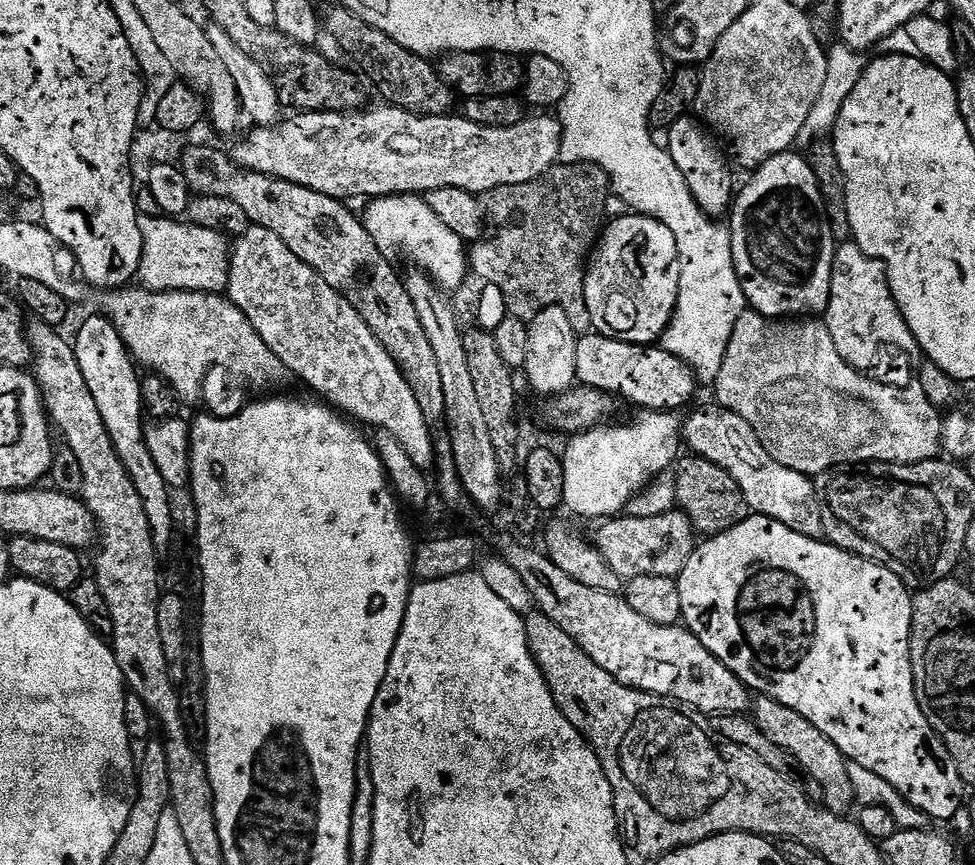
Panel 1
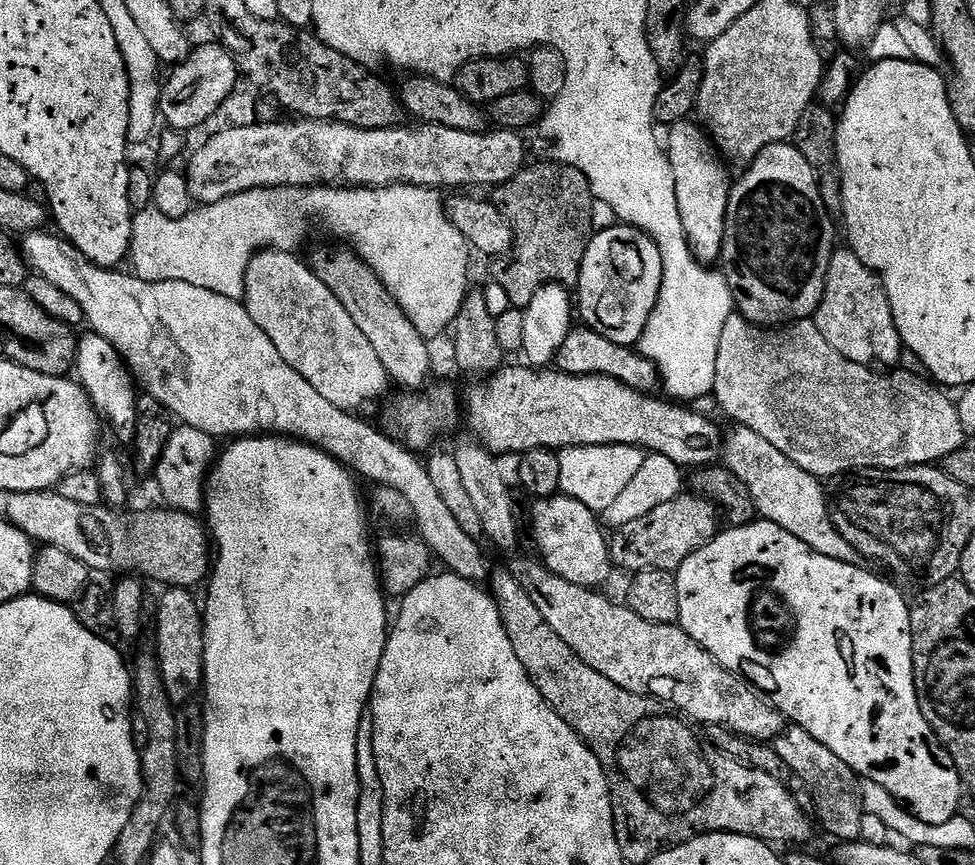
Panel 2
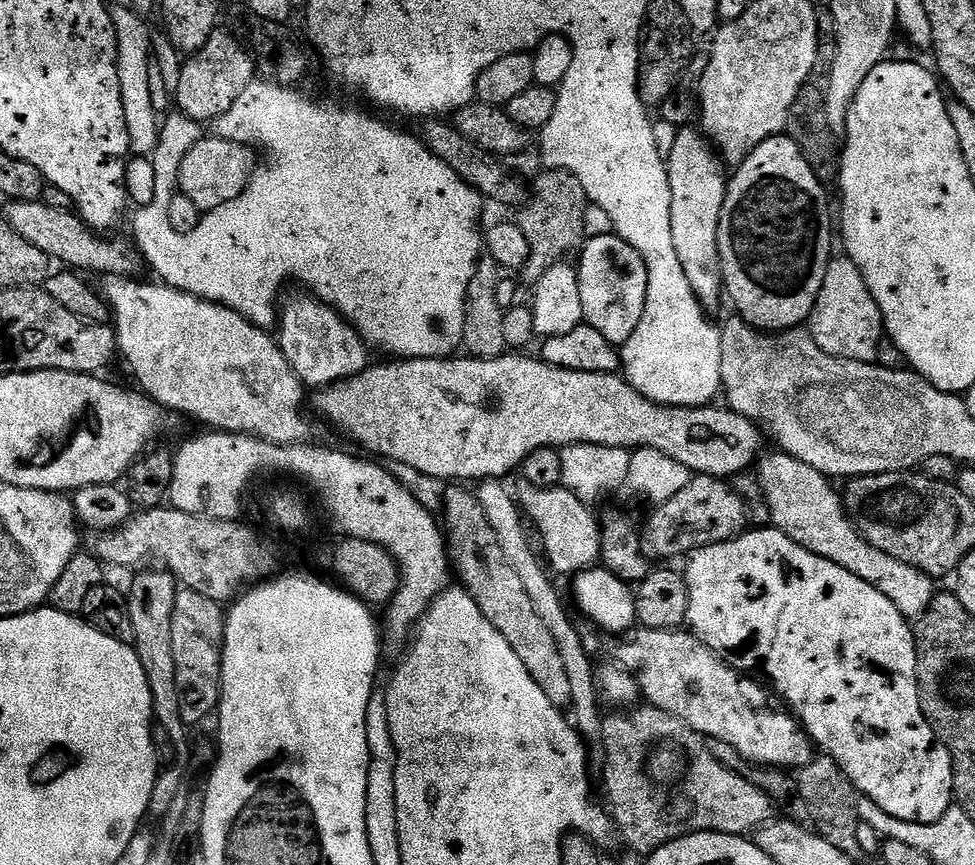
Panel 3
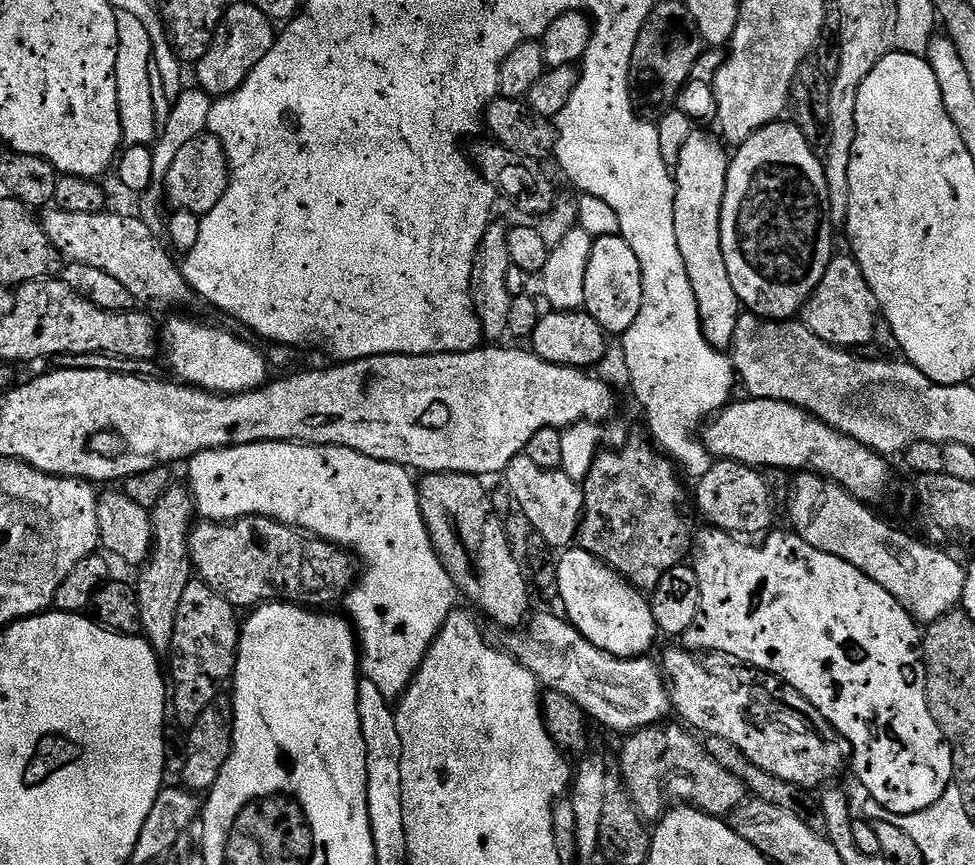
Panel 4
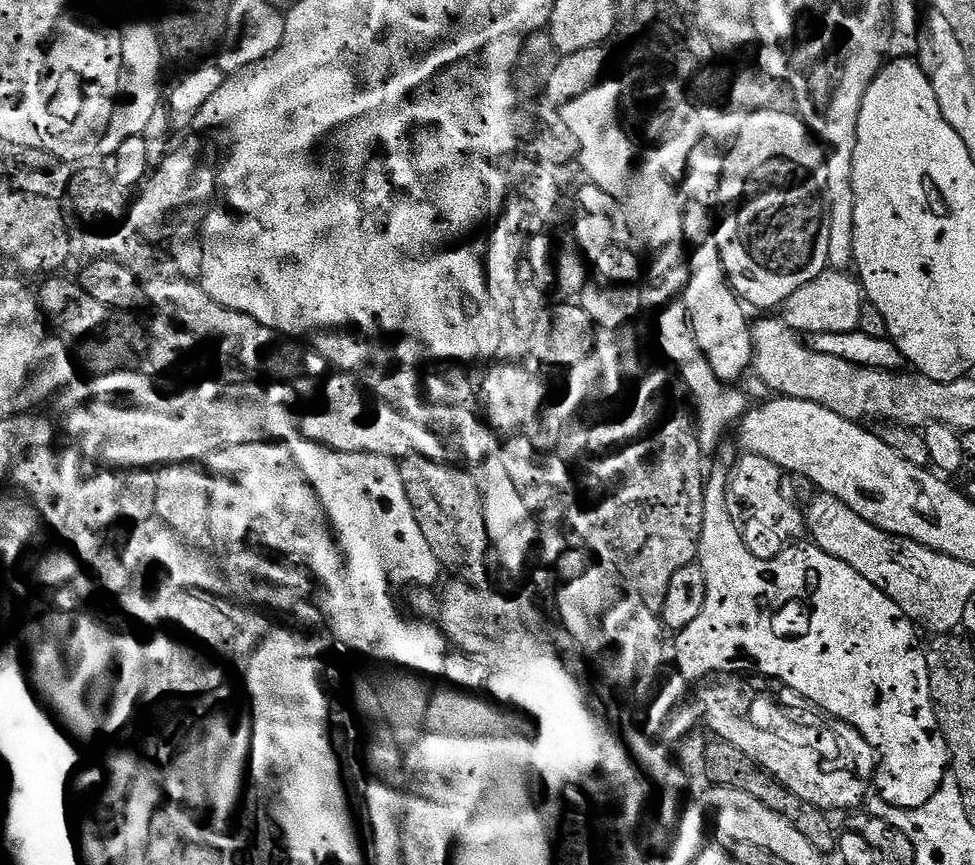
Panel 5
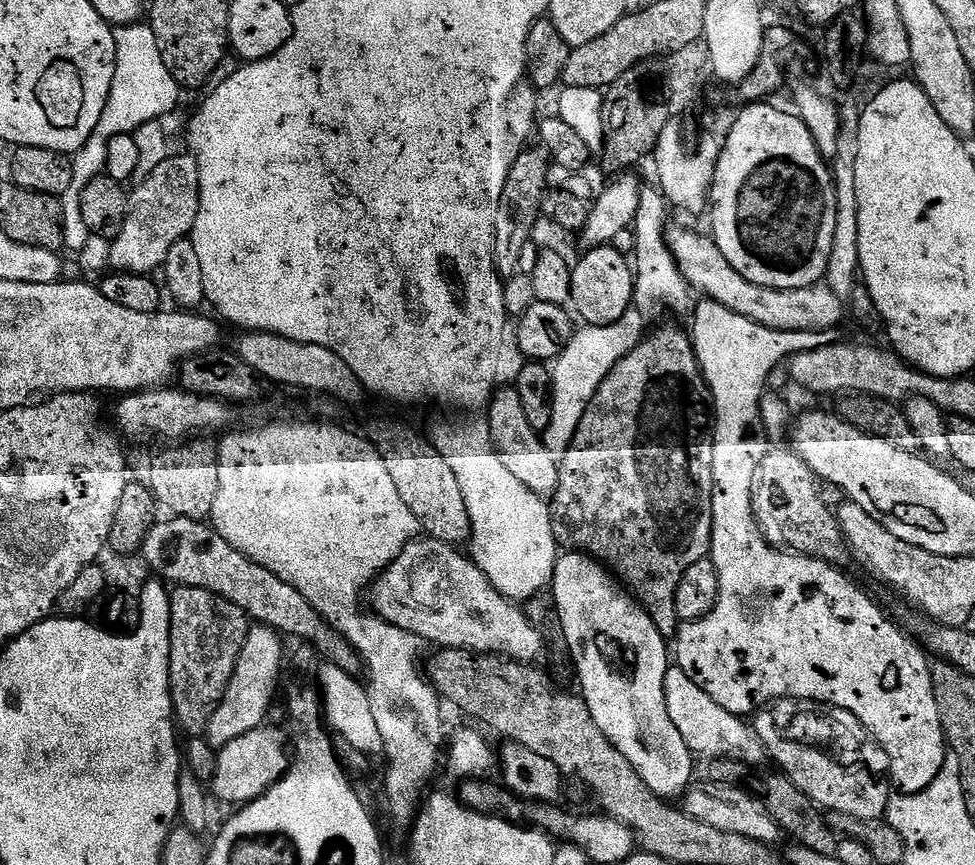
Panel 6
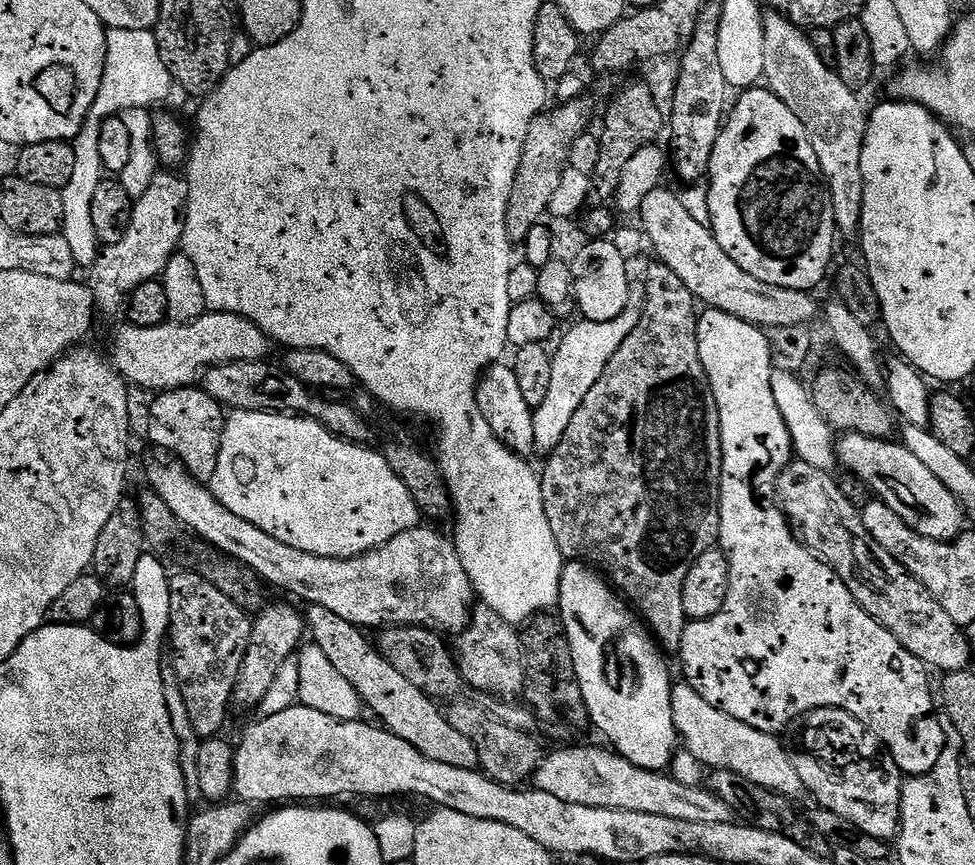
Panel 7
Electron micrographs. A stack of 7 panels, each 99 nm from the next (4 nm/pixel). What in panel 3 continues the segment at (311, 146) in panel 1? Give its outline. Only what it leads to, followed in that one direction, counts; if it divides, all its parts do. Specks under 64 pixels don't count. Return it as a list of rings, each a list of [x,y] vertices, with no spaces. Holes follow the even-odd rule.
[[[215,134],[205,135],[182,161],[179,191],[190,198],[201,213],[209,212],[238,198],[238,194],[246,190],[257,163],[257,153],[249,145],[236,140],[223,140]]]

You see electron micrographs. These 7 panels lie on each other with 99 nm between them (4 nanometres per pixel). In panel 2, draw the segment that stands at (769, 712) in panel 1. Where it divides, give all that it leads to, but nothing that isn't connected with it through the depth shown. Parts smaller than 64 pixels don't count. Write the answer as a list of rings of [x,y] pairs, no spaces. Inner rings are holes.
[[[795,726],[776,737],[774,741],[776,752],[796,771],[796,776],[808,787],[812,795],[812,804],[816,807],[815,819],[824,823],[824,828],[832,836],[837,836],[840,842],[856,842],[860,840],[862,818],[864,817],[864,794],[861,777],[857,776],[834,750],[822,746],[814,734]]]

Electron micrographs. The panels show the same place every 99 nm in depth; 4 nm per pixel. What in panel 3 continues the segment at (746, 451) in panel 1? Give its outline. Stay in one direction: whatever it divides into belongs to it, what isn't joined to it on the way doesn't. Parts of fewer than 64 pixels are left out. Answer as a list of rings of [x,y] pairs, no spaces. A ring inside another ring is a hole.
[[[775,450],[758,460],[758,483],[763,499],[768,499],[771,523],[785,532],[794,542],[806,550],[850,570],[858,578],[873,584],[898,606],[898,610],[909,618],[919,618],[932,605],[938,594],[937,581],[927,572],[907,564],[873,544],[854,523],[845,501],[832,489],[833,481],[814,466],[795,460],[783,450]]]

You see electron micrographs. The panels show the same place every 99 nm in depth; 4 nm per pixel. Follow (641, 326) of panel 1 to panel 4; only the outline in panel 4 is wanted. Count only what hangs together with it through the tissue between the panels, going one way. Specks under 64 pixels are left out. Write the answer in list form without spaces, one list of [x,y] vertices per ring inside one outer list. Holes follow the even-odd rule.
[[[621,235],[615,236],[597,236],[592,241],[592,253],[590,254],[590,266],[586,266],[586,294],[584,295],[583,311],[588,312],[594,322],[598,322],[598,326],[602,326],[605,333],[623,334],[626,330],[630,330],[630,326],[634,326],[634,318],[638,318],[638,310],[642,310],[642,266],[638,262],[638,254],[634,254],[634,250],[630,250],[630,246],[625,242]]]

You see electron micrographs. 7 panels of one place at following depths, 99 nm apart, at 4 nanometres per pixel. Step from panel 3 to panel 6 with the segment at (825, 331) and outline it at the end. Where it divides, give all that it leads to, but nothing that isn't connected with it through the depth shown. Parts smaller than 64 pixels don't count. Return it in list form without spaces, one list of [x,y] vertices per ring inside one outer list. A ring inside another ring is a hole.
[[[675,226],[669,227],[666,235],[668,249],[693,293],[701,292],[701,297],[718,302],[726,306],[726,310],[734,310],[734,314],[742,314],[742,318],[750,318],[750,322],[758,322],[758,326],[766,326],[770,330],[830,332],[841,327],[840,319],[844,314],[846,316],[846,304],[838,298],[838,294],[834,294],[834,290],[828,288],[827,284],[821,282],[794,290],[763,288],[742,278],[742,274],[738,274],[738,270],[734,270],[734,266],[726,262],[722,250],[718,250],[711,235],[699,236],[688,228]]]

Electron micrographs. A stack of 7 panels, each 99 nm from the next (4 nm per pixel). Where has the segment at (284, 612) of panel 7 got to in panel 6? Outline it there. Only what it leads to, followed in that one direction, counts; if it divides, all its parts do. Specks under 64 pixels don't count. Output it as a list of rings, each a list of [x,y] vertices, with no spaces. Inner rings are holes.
[[[254,624],[249,627],[246,642],[231,676],[231,684],[215,714],[211,716],[204,735],[212,748],[222,749],[230,742],[244,737],[250,730],[265,725],[284,660],[284,646],[281,641],[283,642],[281,635],[267,626]]]

